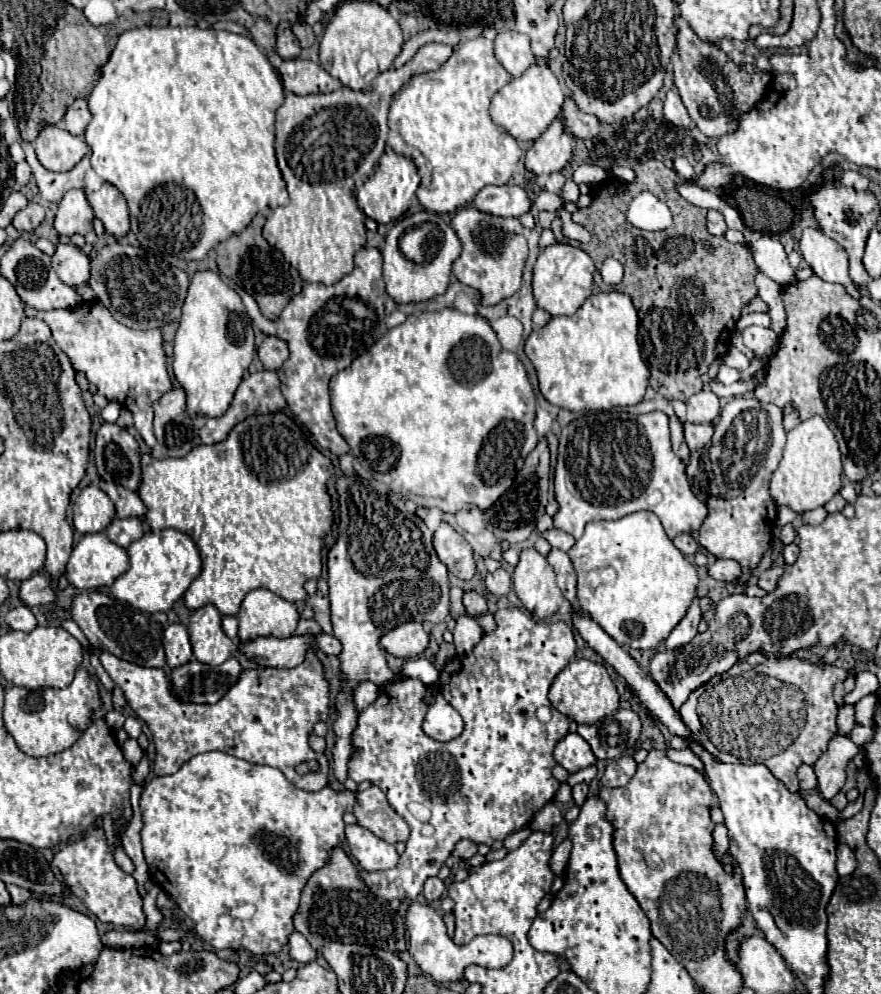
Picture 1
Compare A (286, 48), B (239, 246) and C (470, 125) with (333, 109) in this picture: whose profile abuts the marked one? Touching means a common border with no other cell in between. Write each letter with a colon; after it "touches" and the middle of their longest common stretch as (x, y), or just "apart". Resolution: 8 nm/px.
A: apart
B: touches (280, 251)
C: touches (402, 85)

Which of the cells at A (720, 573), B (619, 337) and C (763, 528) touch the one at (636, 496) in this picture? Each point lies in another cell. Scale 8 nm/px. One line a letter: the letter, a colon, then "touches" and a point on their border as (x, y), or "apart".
A: apart
B: touches (599, 410)
C: touches (696, 497)

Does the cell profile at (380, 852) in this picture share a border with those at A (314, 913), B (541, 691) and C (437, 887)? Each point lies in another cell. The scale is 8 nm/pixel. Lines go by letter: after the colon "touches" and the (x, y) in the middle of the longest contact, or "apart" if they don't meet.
A: touches (351, 859)
B: touches (382, 870)
C: apart

